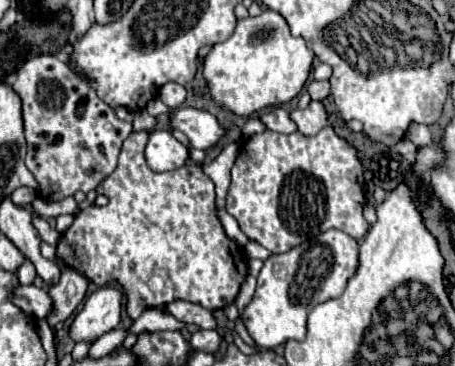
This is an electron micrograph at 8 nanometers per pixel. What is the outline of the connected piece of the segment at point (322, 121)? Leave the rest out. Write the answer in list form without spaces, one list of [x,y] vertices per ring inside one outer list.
[[[311,101],[305,109],[291,111],[291,119],[297,123],[303,135],[315,135],[327,125],[327,113],[321,101]]]

